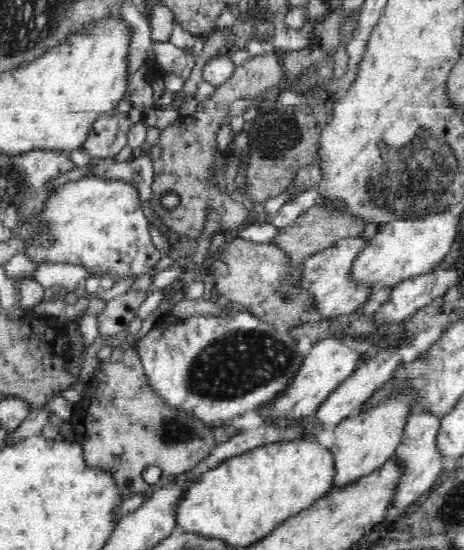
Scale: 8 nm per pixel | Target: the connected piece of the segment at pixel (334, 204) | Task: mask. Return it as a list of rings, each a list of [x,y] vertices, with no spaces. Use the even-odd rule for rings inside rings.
[[[325,199],[316,203],[312,208],[305,210],[295,221],[292,226],[282,228],[273,240],[276,245],[290,255],[292,266],[301,266],[302,262],[310,255],[317,253],[324,247],[333,245],[336,241],[343,238],[350,238],[364,232],[367,219],[360,217],[352,210],[346,207],[343,199]]]

